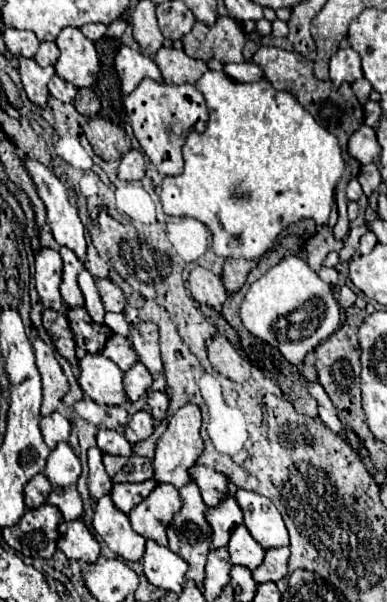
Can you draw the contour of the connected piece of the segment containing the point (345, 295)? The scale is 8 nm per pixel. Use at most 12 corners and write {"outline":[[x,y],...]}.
{"outline":[[340,287],[338,303],[348,309],[356,301],[356,293],[350,287]]}

